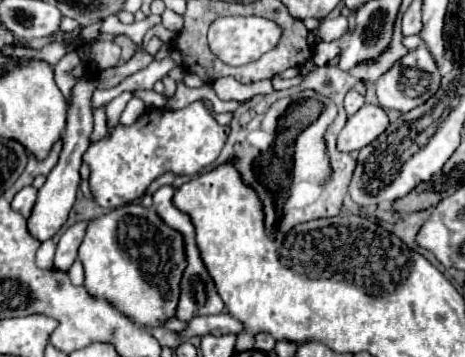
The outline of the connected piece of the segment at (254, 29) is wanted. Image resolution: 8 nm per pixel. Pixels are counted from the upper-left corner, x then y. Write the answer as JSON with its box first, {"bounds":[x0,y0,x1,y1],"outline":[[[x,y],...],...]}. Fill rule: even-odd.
{"bounds":[208,17,280,65],"outline":[[[226,17],[216,19],[208,29],[210,51],[226,65],[246,65],[260,59],[270,51],[280,37],[280,29],[274,21],[264,21],[262,17]]]}

